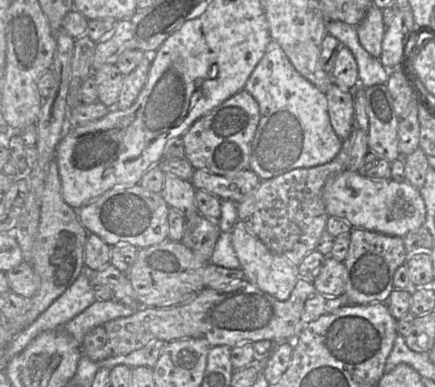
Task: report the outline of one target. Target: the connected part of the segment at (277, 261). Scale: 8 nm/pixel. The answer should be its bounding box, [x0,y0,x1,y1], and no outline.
[230,220,303,301]

